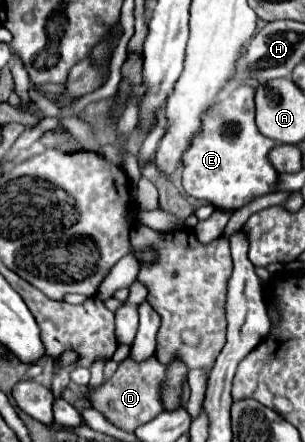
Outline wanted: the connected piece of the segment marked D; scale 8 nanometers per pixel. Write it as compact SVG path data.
M127 356L113 378L101 384L97 390L89 390L91 404L101 410L115 426L141 426L149 420L153 420L157 414L161 414L161 402L159 402L159 384L165 376L165 366L157 360L157 356L149 356L143 362L135 362L131 356Z

